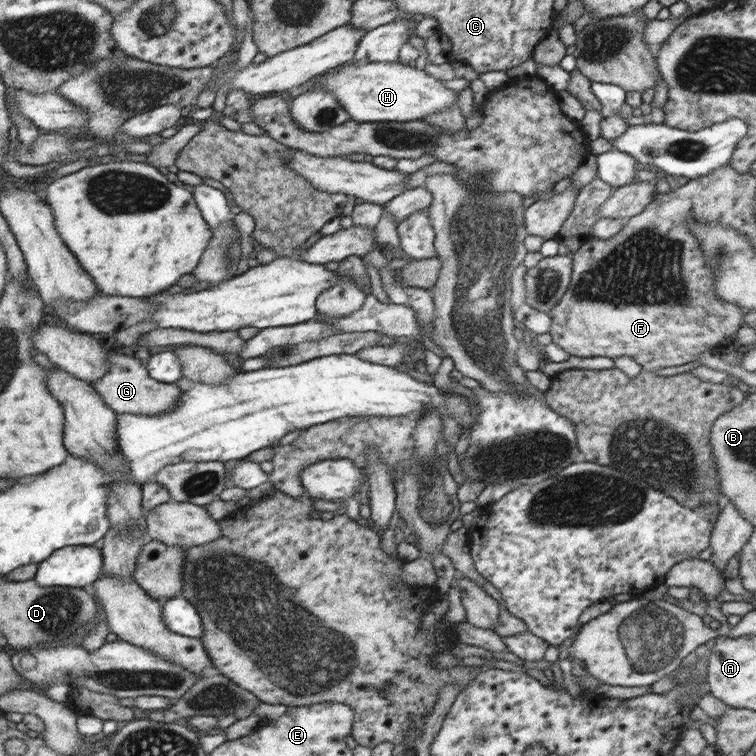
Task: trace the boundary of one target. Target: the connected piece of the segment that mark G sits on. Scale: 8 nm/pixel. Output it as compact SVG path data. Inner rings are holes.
M111 353L108 358L110 367L104 378L96 380L94 387L104 397L104 401L120 414L144 414L145 416L157 416L164 412L171 412L180 402L183 390L176 383L163 383L155 380L141 360L131 357L131 354Z

